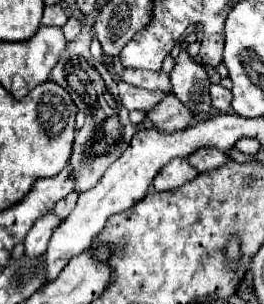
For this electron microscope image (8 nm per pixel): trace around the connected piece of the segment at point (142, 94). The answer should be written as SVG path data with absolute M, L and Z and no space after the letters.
M124 81L118 83L118 89L120 89L120 103L128 111L142 111L142 113L148 113L150 109L154 109L168 95L164 91L148 91L140 87L130 87Z

